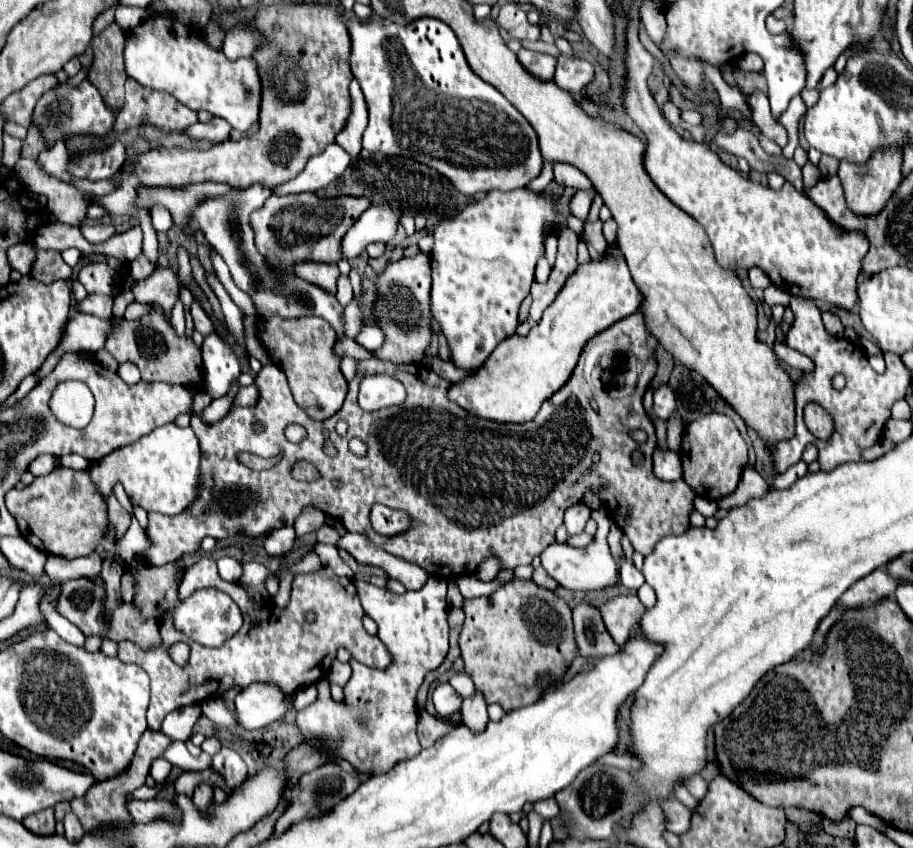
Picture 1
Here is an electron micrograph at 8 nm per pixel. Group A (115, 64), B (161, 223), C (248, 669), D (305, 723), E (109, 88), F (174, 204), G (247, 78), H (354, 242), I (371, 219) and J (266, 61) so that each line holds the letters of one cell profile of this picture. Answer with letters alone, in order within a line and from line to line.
A E
B
C
D
F
G
H I
J

